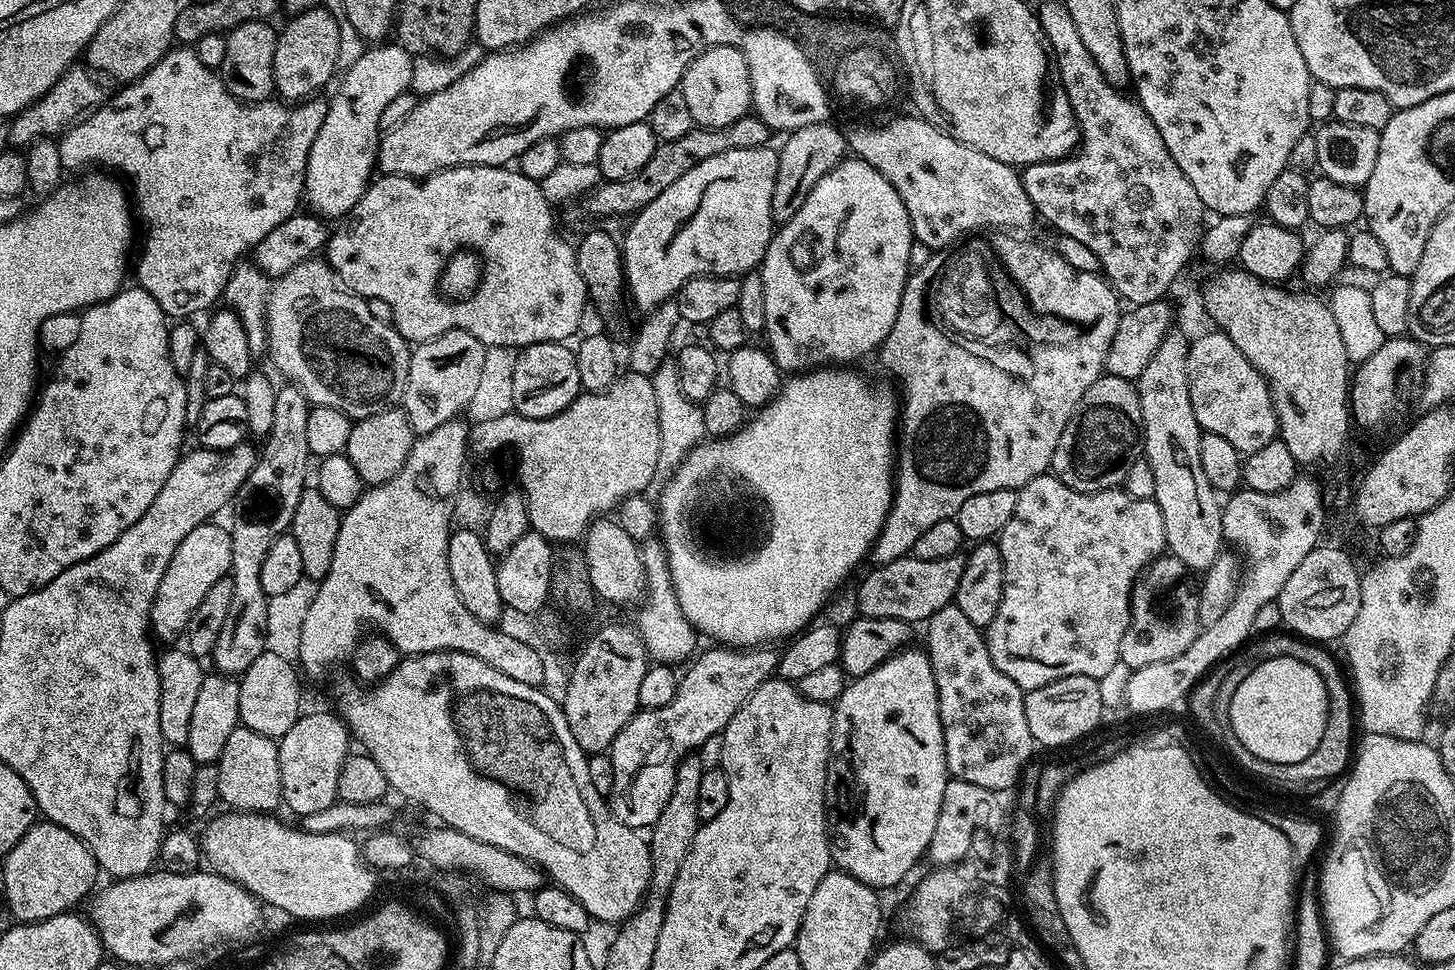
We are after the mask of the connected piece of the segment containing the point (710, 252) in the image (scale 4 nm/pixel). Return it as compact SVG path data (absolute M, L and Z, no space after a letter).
M765 146L763 148L751 148L750 150L726 150L726 154L714 154L714 158L706 158L706 162L698 162L678 182L673 182L667 190L662 190L654 202L650 202L642 211L635 213L631 217L632 225L628 228L628 233L622 236L622 251L624 254L624 282L627 295L632 296L632 300L641 308L641 313L647 314L653 308L667 300L673 299L680 287L688 280L693 280L696 276L727 276L729 278L739 278L745 272L759 269L764 263L764 255L770 246L774 235L774 221L772 218L772 199L774 198L774 178L778 174L778 152L775 147Z

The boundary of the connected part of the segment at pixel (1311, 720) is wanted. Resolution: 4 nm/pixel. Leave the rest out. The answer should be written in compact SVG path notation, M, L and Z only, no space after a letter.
M1274 657L1249 667L1246 676L1238 680L1227 703L1227 723L1246 745L1246 750L1260 752L1260 757L1267 760L1293 760L1297 764L1315 750L1322 738L1327 720L1328 691L1314 667L1297 658Z

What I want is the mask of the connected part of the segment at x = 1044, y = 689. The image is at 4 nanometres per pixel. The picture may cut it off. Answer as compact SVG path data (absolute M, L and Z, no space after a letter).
M1089 676L1058 678L1046 686L1038 686L1038 690L1025 692L1024 709L1033 741L1039 747L1041 744L1044 748L1056 748L1056 750L1063 750L1076 740L1099 729L1102 724L1100 719L1106 715L1099 681Z

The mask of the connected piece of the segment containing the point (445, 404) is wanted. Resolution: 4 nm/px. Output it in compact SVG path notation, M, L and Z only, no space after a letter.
M457 328L412 348L402 407L416 436L438 430L438 426L457 419L460 411L469 407L481 377L485 349L486 345L478 342L474 334Z

